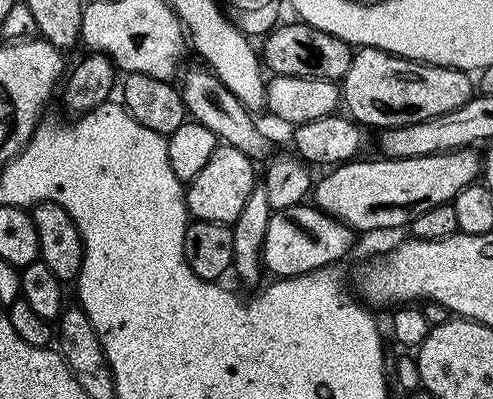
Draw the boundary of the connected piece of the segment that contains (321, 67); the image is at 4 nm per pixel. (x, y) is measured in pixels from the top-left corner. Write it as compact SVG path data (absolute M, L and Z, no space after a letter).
M302 22L294 23L285 26L283 24L266 34L263 52L261 48L262 63L268 69L271 67L270 71L277 76L304 76L314 80L342 81L343 75L351 65L352 45L325 30L317 30Z

